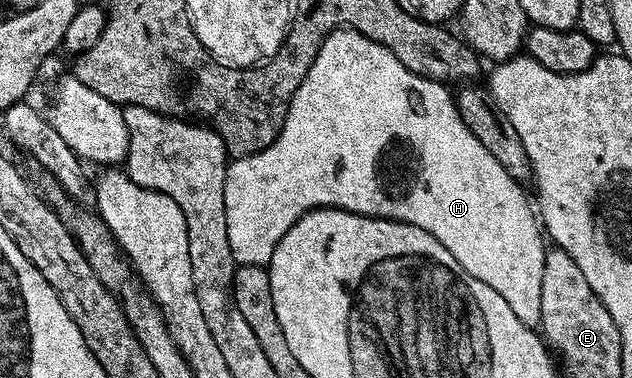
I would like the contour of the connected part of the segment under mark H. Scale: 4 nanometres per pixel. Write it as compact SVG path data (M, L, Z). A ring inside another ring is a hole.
M337 29L319 47L319 55L315 55L315 63L307 71L303 83L295 91L295 95L289 104L289 110L285 116L283 127L275 139L263 151L259 151L250 157L238 157L230 160L225 166L225 175L228 181L227 208L229 210L229 242L231 243L231 255L233 258L244 261L248 265L268 266L269 257L275 251L279 239L291 231L291 227L301 218L304 213L309 213L313 209L342 209L358 213L364 217L382 217L388 221L402 221L411 223L427 235L435 235L455 259L459 259L459 267L467 271L467 275L475 275L487 287L493 291L499 291L503 299L511 306L511 311L523 319L523 323L537 327L541 324L541 312L543 311L543 263L547 252L547 241L540 232L533 233L539 227L539 217L535 212L534 202L524 193L522 182L516 181L507 171L503 171L502 165L491 156L491 151L483 147L478 139L464 125L457 110L457 102L454 94L448 93L446 86L439 81L428 81L425 77L415 75L395 59L395 55L387 47L367 39L354 29Z

